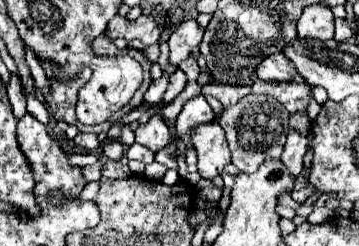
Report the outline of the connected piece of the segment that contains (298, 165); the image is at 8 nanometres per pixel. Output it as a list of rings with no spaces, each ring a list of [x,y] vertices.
[[[290,131],[286,145],[284,145],[284,153],[282,153],[282,163],[288,167],[294,181],[298,179],[298,175],[304,169],[306,151],[308,151],[308,139],[296,131]]]

